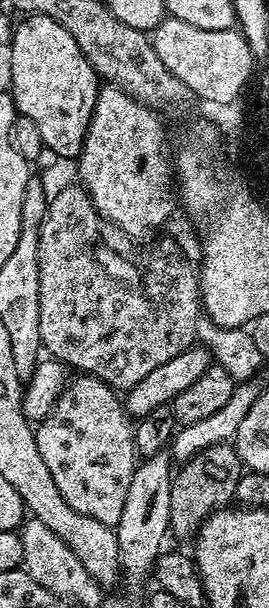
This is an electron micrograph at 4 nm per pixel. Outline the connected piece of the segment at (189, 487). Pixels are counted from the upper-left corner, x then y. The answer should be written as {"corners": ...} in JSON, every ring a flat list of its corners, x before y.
{"corners":[[222,442,216,446,205,448,200,454,184,463,174,475,171,483,170,533,176,534,179,538,194,539,195,535,199,533,203,521,215,511,224,509,234,499,239,477,244,472,243,461,240,460,239,453,236,452,231,442]]}

